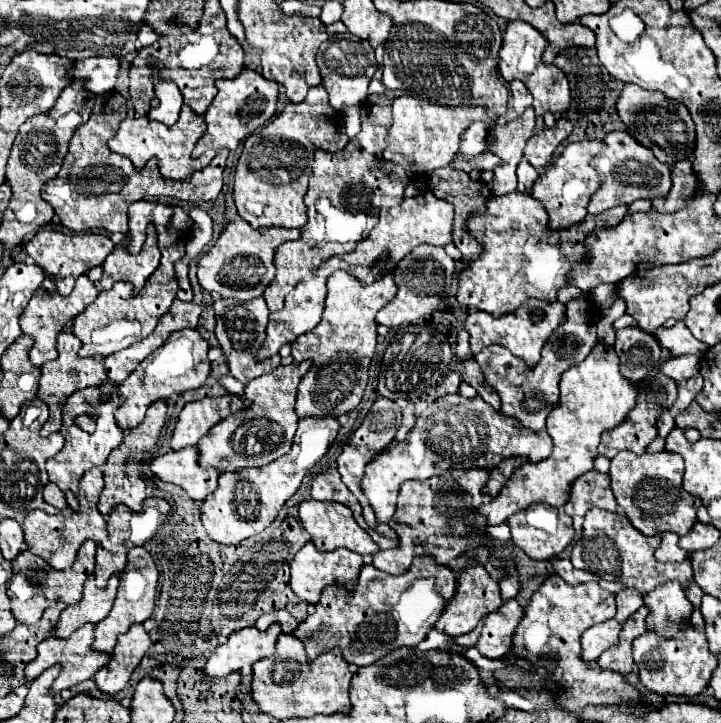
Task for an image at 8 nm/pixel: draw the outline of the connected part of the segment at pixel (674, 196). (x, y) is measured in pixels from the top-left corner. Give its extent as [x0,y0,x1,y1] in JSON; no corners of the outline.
[652,158,698,212]

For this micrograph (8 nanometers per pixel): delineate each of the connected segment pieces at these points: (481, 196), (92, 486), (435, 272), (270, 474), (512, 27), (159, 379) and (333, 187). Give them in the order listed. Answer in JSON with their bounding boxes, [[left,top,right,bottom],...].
[[428,166,490,260],[22,468,106,570],[376,244,454,328],[200,418,340,546],[498,20,570,116],[114,328,210,432],[264,94,404,312]]

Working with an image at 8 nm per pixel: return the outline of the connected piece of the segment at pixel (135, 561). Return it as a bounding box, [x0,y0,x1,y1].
[92,548,158,654]

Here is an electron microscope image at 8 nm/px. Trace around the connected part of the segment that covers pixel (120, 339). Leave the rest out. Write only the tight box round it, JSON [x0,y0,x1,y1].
[74,202,186,356]

